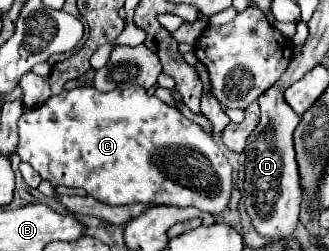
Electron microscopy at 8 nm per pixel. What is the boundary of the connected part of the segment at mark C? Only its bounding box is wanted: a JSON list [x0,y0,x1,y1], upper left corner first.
[17,86,233,214]

